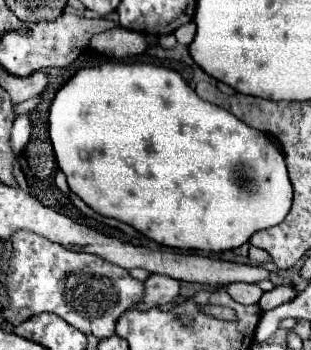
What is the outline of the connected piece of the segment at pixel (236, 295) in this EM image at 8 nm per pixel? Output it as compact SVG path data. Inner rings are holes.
M230 283L224 287L226 293L230 293L230 297L242 305L254 305L260 301L262 297L262 289L258 285L250 285L250 283Z

